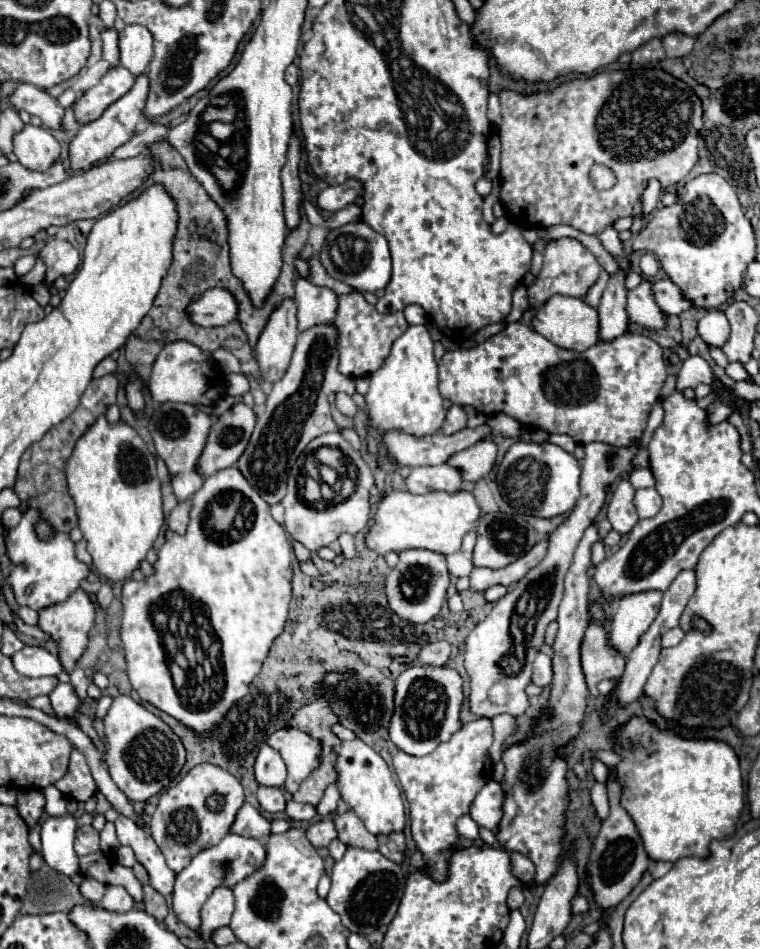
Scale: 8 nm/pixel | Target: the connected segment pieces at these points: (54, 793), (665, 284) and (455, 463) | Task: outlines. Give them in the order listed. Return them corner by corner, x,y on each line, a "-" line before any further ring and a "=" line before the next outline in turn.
49,786
43,790
45,794
45,812
49,816
67,816
67,798
55,788
55,786
=
669,278
653,282
653,298
665,316
681,314
683,310
691,308
691,302
681,296
679,288
=
481,440
469,448
465,448
465,452
457,452
453,454
447,464
451,464
453,468
457,468
463,476
463,480
467,484
477,482
481,478
485,478
491,468
495,466
495,456
497,456
497,446
493,440

